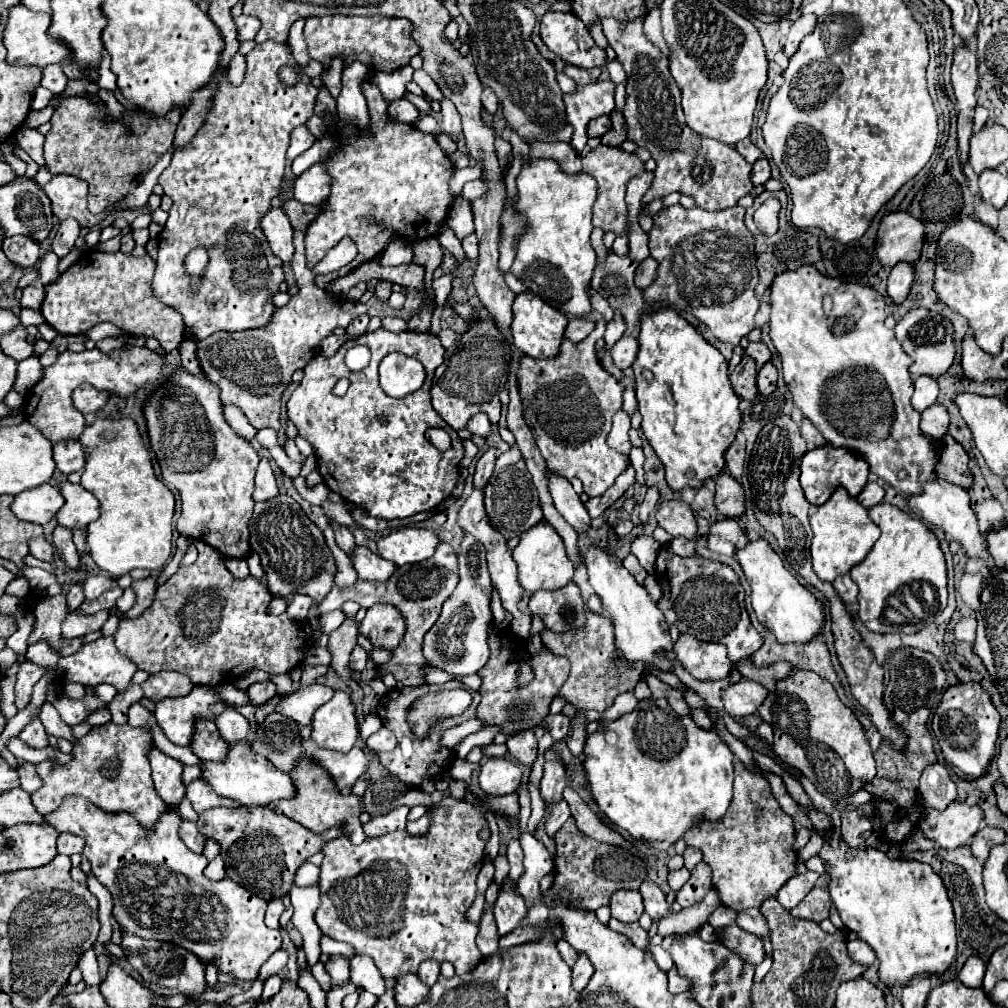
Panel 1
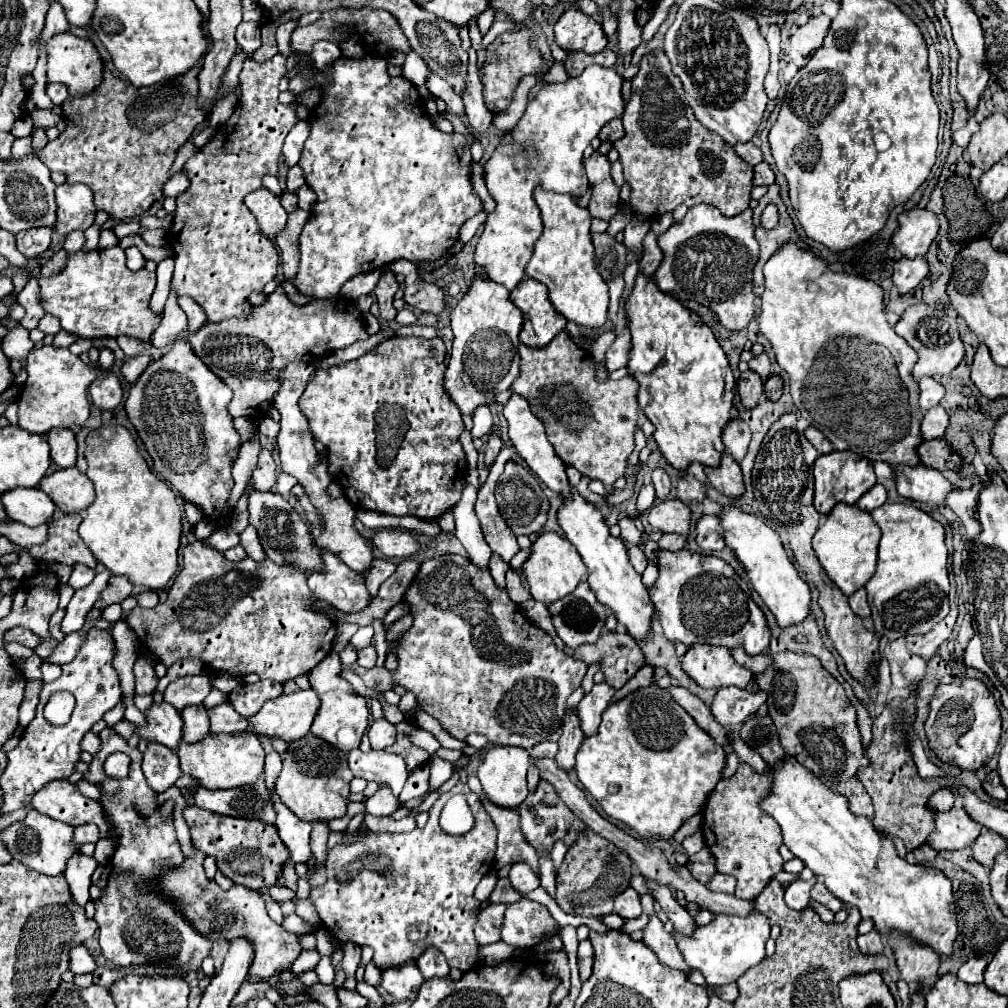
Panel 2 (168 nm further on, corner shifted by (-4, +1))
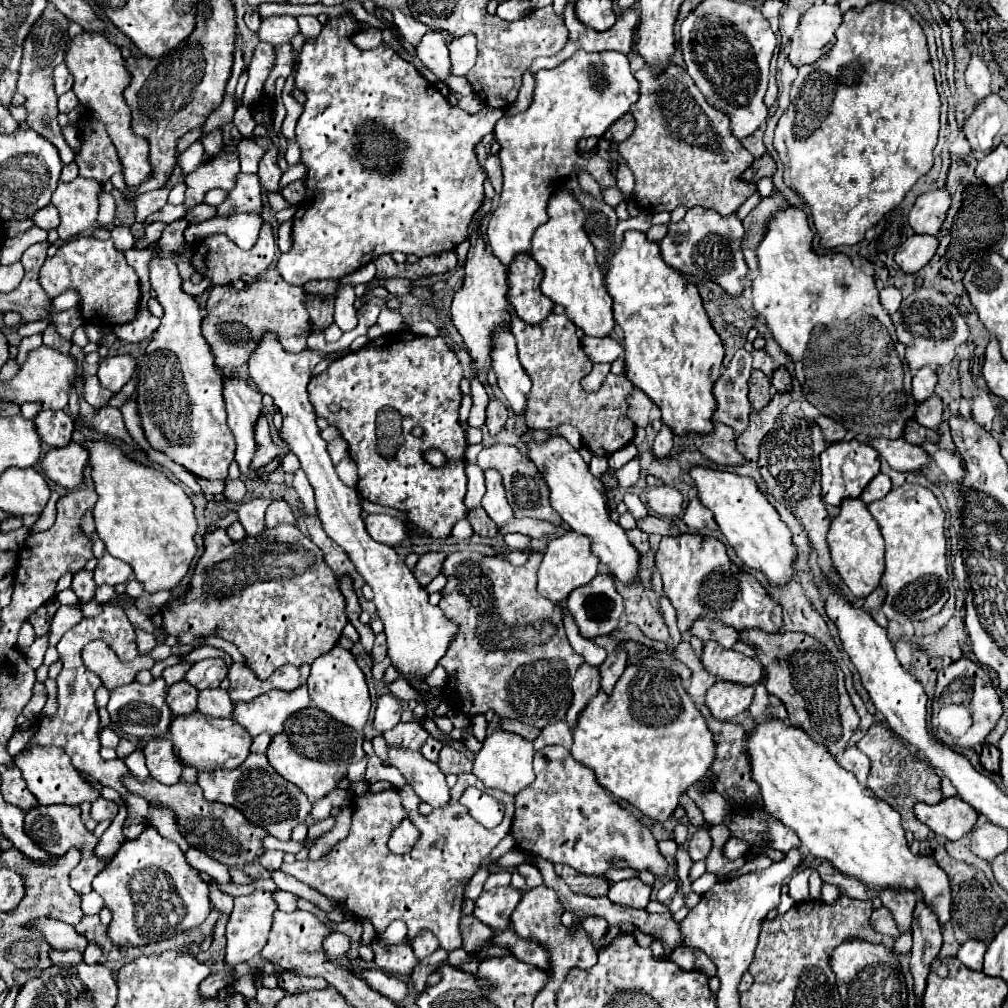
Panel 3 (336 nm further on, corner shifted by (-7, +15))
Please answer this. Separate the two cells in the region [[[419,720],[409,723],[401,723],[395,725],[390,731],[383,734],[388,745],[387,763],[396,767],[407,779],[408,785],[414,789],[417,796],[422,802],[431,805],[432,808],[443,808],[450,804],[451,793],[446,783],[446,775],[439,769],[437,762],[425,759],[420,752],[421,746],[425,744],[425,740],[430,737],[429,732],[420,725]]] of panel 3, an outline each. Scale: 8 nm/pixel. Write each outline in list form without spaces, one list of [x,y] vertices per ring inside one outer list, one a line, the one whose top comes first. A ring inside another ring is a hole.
[[[419,720],[395,725],[390,731],[383,734],[388,746],[398,746],[410,751],[420,751],[425,740],[430,737],[429,732],[420,725]]]
[[[388,746],[387,763],[396,767],[407,779],[422,802],[432,808],[443,808],[450,804],[451,793],[446,775],[437,762],[425,759],[420,751],[410,751],[398,746]]]

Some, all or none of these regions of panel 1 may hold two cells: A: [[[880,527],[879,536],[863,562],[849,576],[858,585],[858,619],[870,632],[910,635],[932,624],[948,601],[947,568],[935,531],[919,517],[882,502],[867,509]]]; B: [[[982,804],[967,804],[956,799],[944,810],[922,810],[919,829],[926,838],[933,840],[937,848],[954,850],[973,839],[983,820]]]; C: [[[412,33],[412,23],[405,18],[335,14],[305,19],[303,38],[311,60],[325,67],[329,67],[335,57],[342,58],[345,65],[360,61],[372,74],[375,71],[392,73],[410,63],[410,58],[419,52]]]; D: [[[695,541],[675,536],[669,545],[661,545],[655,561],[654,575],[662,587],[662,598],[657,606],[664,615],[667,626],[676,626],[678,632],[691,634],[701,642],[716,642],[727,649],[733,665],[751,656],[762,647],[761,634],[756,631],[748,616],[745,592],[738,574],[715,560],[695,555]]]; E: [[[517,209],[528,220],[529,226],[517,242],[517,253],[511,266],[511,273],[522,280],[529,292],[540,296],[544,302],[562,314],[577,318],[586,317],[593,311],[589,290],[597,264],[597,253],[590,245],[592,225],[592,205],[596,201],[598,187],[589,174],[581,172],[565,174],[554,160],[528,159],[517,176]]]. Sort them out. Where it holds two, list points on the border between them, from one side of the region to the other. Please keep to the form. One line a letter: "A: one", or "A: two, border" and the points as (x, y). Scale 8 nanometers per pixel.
A: one
B: one
C: one
D: two, border (669, 545), (678, 555), (695, 555)
E: one

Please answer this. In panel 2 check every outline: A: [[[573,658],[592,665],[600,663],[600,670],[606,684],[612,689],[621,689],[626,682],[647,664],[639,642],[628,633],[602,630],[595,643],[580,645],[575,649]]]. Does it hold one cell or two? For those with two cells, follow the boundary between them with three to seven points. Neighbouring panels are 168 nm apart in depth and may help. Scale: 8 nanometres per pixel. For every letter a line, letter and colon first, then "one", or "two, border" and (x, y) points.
A: one

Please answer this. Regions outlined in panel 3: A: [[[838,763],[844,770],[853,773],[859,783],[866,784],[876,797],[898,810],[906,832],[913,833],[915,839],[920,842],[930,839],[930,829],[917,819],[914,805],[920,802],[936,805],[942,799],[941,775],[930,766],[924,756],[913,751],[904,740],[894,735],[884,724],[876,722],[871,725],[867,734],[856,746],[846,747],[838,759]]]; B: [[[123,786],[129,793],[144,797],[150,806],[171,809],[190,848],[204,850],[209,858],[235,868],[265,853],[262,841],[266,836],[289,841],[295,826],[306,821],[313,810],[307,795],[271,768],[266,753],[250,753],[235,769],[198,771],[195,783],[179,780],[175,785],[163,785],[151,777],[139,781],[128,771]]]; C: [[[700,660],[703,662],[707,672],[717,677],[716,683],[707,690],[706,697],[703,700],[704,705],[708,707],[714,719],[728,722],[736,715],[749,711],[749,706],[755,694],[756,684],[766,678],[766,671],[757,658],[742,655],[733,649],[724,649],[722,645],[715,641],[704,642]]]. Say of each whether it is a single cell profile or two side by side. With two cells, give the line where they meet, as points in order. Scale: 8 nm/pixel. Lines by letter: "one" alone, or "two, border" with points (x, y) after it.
A: two, border (855, 746), (869, 761), (866, 783)
B: two, border (194, 783), (205, 798), (234, 806), (251, 822), (260, 826), (267, 835)
C: two, border (718, 680), (727, 680), (753, 686)

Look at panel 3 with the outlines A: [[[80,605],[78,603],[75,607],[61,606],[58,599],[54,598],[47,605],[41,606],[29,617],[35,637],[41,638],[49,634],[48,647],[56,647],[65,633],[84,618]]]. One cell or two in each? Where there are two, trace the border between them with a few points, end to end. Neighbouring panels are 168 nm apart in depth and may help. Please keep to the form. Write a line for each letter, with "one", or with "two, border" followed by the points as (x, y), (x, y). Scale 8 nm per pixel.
A: two, border (60, 605), (50, 620), (48, 633)

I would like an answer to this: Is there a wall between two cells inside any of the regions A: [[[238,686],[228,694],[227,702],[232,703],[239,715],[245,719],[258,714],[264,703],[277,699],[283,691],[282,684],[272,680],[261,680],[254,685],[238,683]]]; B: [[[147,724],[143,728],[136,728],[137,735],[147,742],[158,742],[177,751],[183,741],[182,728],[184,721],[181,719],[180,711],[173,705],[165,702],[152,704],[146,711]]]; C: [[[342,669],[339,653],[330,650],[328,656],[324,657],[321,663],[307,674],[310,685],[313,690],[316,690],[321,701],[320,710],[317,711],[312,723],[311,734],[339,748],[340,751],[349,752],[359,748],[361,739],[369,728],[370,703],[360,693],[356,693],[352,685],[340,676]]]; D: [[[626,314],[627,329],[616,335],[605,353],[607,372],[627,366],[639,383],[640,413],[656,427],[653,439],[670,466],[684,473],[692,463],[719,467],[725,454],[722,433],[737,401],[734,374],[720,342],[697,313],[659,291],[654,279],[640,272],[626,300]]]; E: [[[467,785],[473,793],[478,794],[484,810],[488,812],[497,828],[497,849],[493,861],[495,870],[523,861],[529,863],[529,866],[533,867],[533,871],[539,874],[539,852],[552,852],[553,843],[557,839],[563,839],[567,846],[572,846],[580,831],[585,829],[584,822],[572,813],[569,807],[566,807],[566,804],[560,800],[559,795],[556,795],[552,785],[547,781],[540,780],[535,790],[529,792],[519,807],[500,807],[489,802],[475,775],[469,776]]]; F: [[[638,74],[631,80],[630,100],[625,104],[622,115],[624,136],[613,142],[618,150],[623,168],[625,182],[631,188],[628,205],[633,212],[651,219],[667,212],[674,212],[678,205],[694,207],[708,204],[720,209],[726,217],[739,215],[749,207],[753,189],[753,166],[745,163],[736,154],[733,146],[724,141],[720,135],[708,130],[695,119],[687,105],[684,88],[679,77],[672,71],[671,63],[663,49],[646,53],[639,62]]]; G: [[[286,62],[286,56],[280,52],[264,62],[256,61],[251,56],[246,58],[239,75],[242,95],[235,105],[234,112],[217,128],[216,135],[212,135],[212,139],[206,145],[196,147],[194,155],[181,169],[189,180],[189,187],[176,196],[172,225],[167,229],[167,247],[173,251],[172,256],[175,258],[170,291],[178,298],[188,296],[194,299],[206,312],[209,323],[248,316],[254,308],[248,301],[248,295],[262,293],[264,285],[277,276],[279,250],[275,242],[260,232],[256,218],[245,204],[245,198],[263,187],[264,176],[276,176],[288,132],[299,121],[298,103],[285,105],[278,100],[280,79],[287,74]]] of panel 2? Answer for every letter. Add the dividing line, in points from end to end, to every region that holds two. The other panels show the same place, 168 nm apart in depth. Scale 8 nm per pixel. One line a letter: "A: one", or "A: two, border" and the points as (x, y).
A: one
B: one
C: one
D: two, border (628, 329), (631, 342), (627, 366)
E: two, border (518, 807), (520, 832), (538, 852)
F: one
G: one

